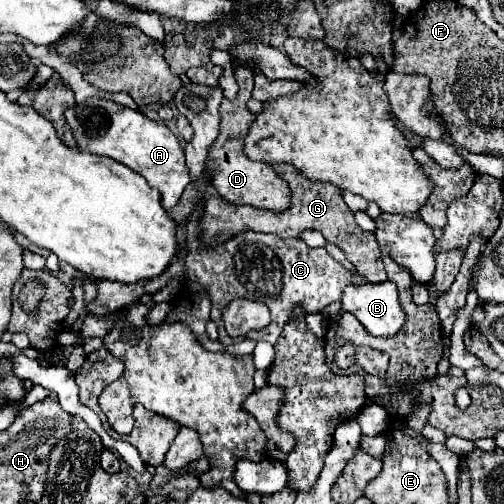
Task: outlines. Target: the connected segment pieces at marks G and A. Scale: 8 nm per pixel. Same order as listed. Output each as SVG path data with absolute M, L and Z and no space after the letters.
M275 164L273 170L281 178L285 178L291 188L289 210L271 212L271 210L259 210L253 206L235 206L235 204L229 204L227 200L223 200L221 196L211 196L205 200L205 212L201 216L201 228L203 228L201 240L205 240L207 244L221 244L221 240L229 240L231 236L235 236L243 230L273 232L281 238L297 238L305 230L319 230L327 242L335 242L345 252L349 262L357 268L357 272L361 276L365 276L367 282L379 284L379 282L387 280L387 274L385 274L385 268L381 262L379 244L377 244L375 236L369 232L363 232L357 226L353 212L345 204L337 186L325 184L325 182L311 182L303 174L299 174L291 164Z
M89 98L83 104L67 108L65 120L81 152L109 156L141 174L149 186L161 192L163 206L167 210L179 202L181 192L189 184L189 170L185 166L185 154L177 136L165 124L143 116L139 110L125 108L105 98Z

